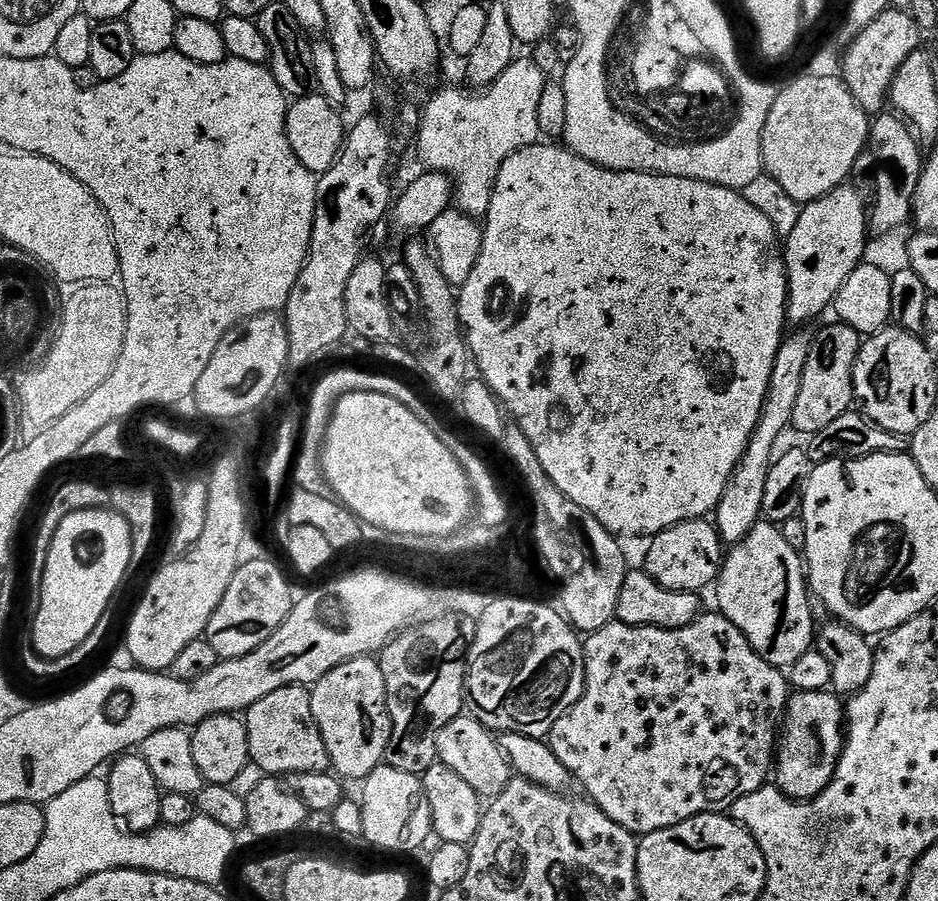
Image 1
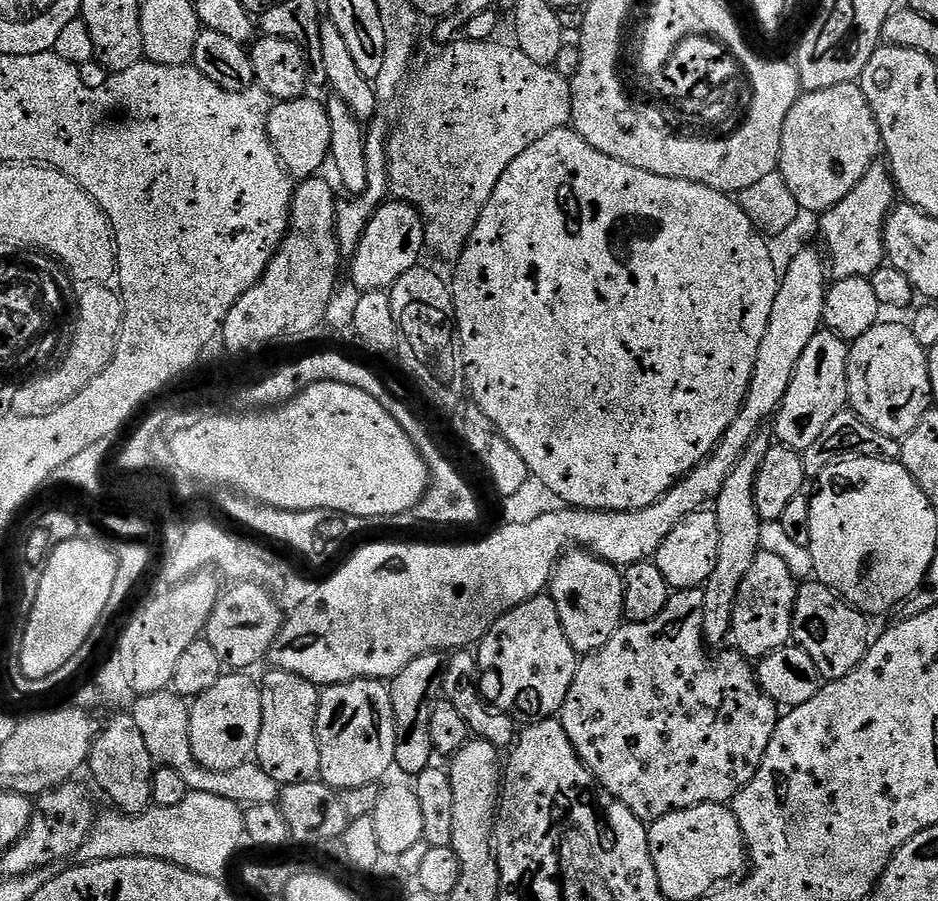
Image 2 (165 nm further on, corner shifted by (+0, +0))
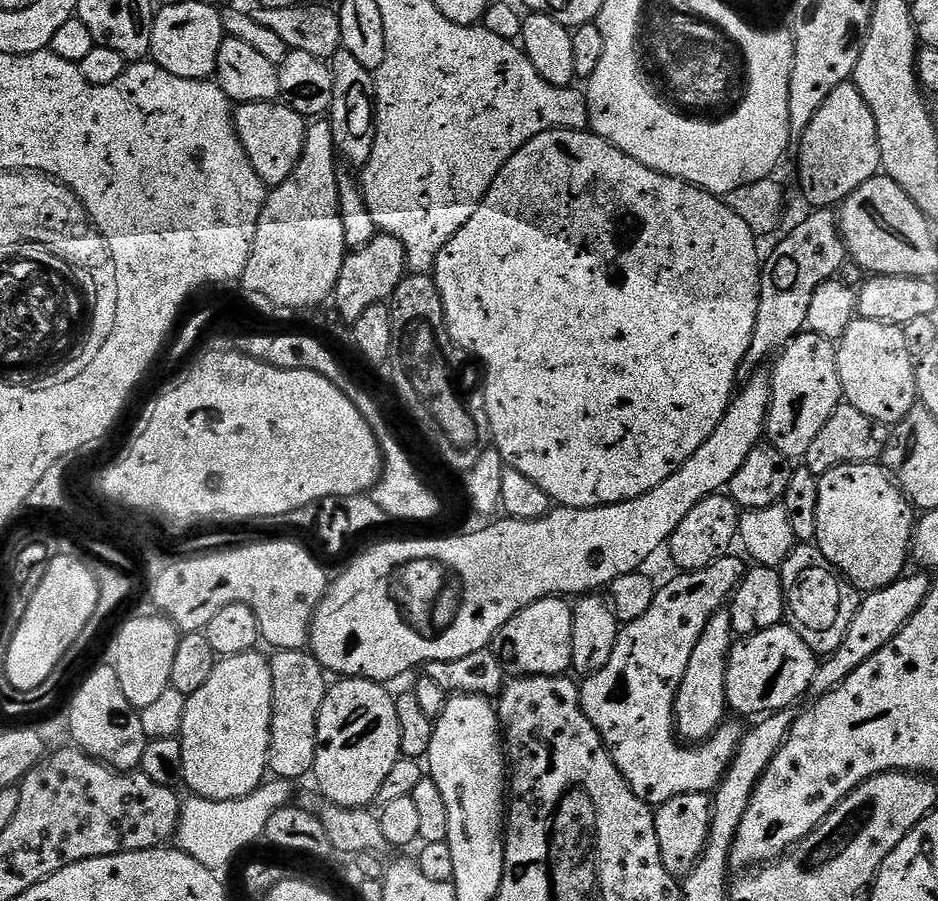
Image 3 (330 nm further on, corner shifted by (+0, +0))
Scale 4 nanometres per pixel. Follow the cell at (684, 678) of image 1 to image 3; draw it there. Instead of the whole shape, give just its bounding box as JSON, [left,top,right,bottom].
[579,554,746,806]

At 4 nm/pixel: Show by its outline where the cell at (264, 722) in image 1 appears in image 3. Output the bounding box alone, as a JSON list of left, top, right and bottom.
[268,650,330,782]

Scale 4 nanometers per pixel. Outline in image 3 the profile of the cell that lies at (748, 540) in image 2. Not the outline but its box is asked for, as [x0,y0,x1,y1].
[674,610,734,746]

